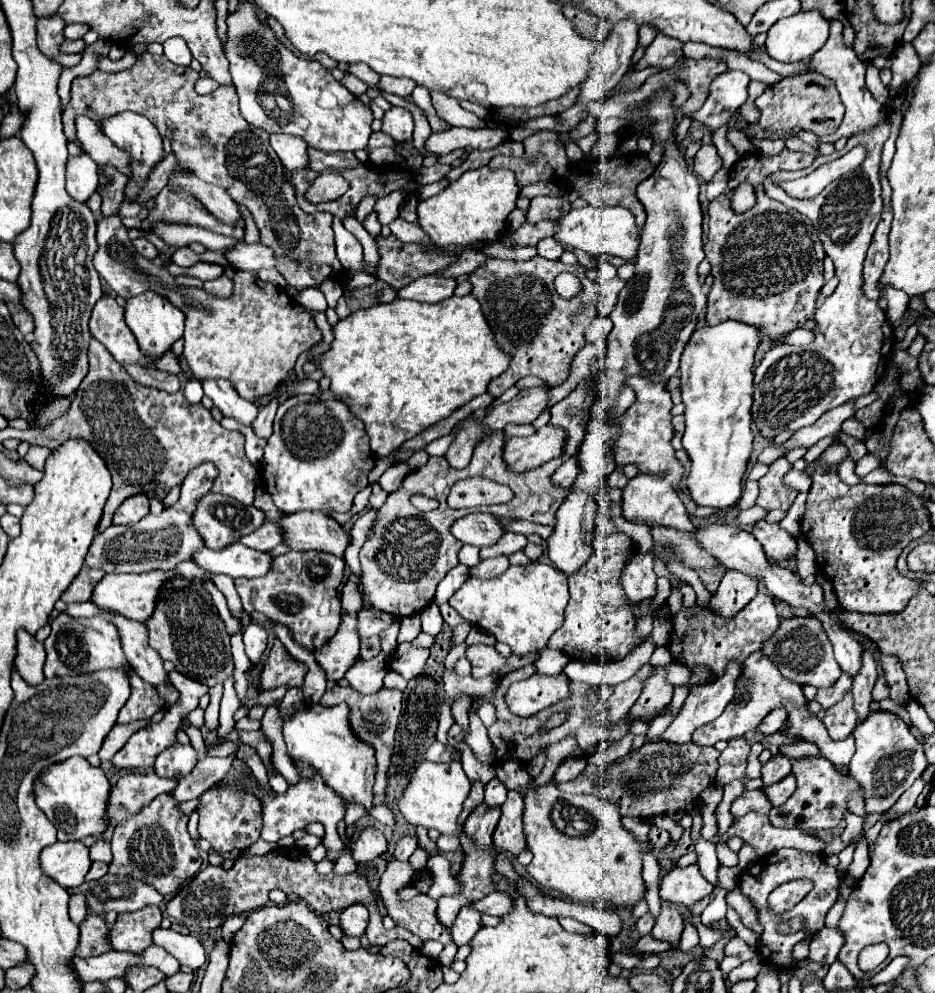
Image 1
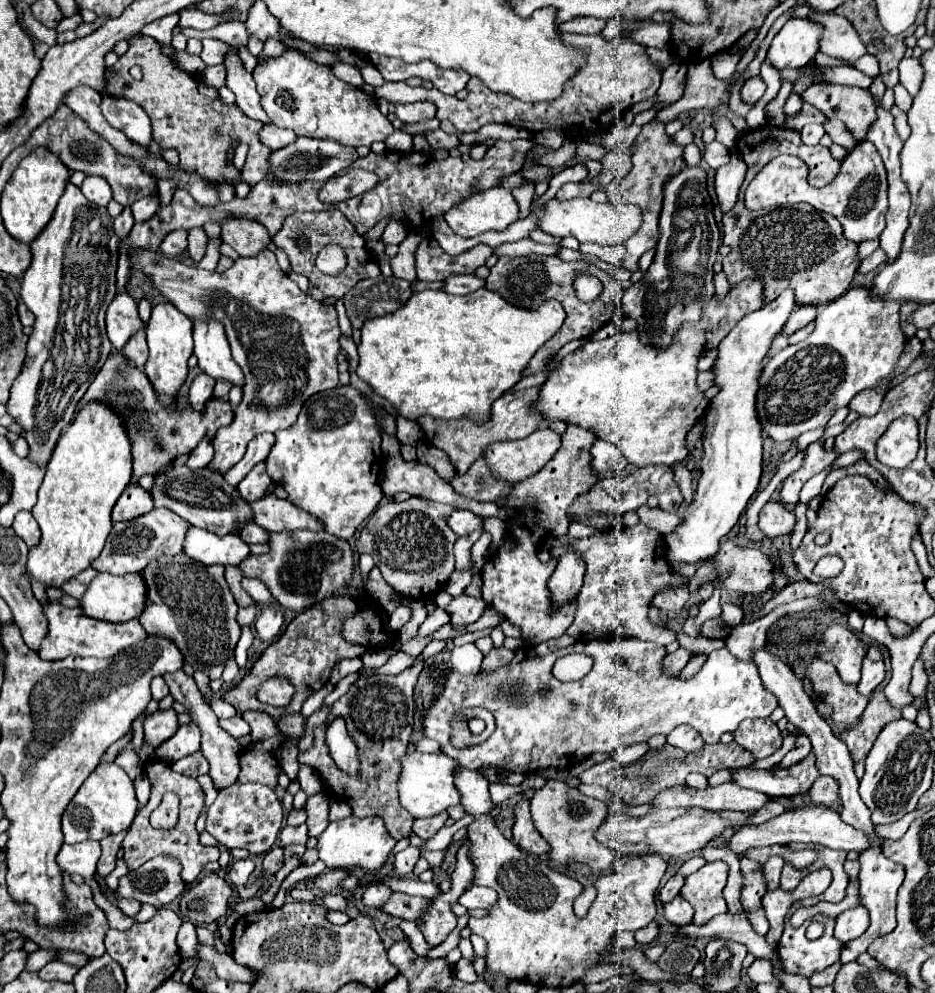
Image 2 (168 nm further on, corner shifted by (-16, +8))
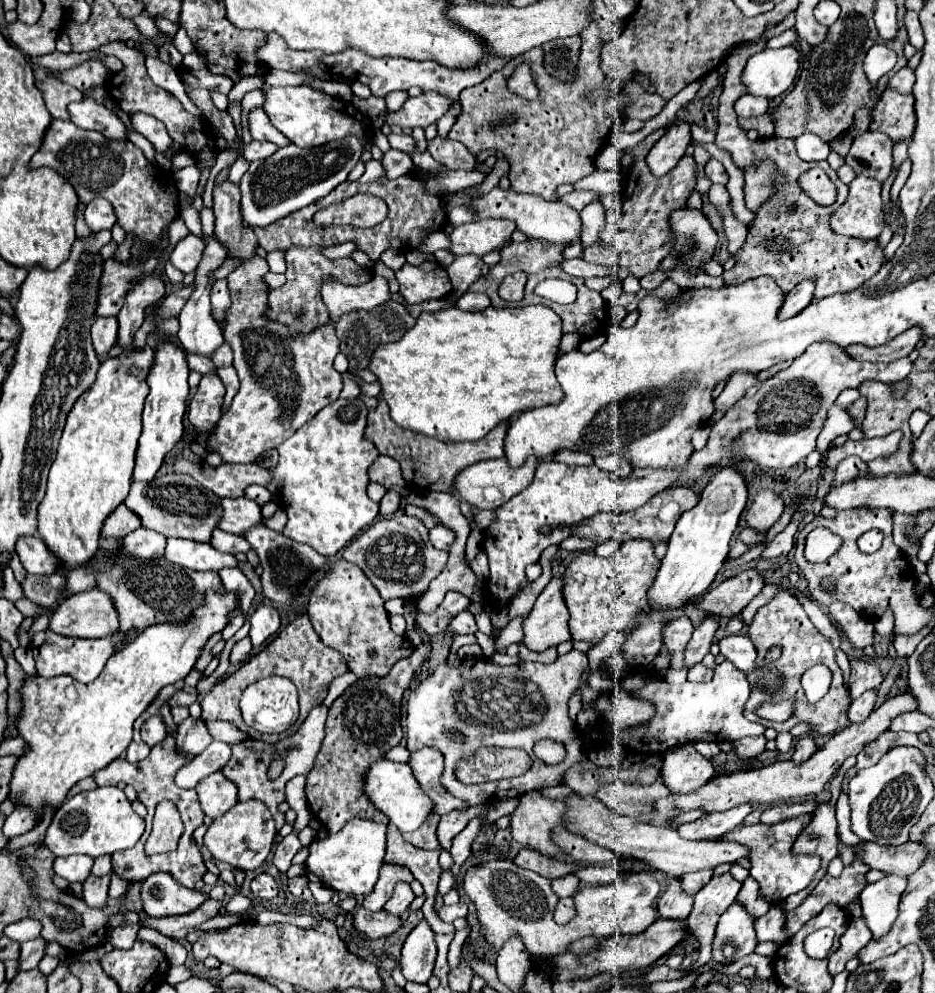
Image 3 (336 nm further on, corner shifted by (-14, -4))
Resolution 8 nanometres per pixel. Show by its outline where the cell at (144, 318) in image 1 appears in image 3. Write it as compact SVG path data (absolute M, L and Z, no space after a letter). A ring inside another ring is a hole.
M162 341L154 355L154 365L148 375L150 393L144 403L144 429L140 435L138 451L136 451L136 467L134 481L150 481L160 469L164 457L172 447L180 441L184 433L184 413L188 403L188 363L186 353L172 341Z

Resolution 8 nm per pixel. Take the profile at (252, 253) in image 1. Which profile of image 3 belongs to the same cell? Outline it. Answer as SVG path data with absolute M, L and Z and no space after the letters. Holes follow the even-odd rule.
M226 179L214 183L214 215L216 227L214 233L222 243L228 245L230 257L248 259L256 249L256 235L252 229L244 229L240 221L240 191Z

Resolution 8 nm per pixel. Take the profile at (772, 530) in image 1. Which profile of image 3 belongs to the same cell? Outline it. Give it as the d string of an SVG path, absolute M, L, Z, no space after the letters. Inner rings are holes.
M758 491L746 513L746 523L758 531L768 531L782 515L784 501L774 491Z

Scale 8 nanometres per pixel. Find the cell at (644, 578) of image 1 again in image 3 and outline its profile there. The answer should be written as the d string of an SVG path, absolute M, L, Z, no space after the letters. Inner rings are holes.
M680 617L670 621L664 627L664 645L670 653L670 667L672 669L688 669L684 665L684 649L694 633L694 627L688 617Z

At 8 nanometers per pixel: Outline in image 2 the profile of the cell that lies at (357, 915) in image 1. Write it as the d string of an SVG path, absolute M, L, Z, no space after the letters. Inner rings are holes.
M374 881L366 887L362 903L370 909L380 909L384 905L384 901L388 901L388 897L392 895L392 889L380 881Z

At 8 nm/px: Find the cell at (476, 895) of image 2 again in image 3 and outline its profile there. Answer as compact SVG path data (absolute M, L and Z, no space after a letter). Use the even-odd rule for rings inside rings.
M460 901L460 903L456 903L456 905L442 905L440 909L438 909L438 917L442 919L442 921L448 921L448 923L452 923L454 919L458 919L458 917L466 917L466 905Z

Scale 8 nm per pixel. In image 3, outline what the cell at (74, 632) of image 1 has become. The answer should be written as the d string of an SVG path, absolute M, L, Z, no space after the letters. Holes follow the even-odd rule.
M40 631L34 635L34 641L30 645L38 675L42 677L58 677L58 675L70 675L74 681L80 683L92 683L104 669L106 661L114 653L114 643L122 639L118 637L100 637L100 639L72 639L72 637L62 637L52 631Z

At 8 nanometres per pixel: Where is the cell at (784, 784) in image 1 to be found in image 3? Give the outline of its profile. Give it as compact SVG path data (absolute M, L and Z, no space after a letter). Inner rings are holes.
M898 693L886 699L886 703L882 707L878 707L876 711L870 713L870 717L866 719L866 723L860 725L848 725L846 729L838 731L836 735L830 737L830 741L816 751L808 761L804 763L792 763L792 761L776 761L768 767L762 769L752 769L752 771L736 771L736 773L718 773L712 781L708 781L704 787L690 791L690 793L670 793L664 799L654 801L654 809L662 815L662 817L670 817L674 813L686 813L692 809L702 809L706 813L710 811L726 811L730 807L736 807L740 803L782 803L788 799L804 799L808 795L820 793L824 789L824 785L832 779L832 775L838 771L838 767L842 765L842 761L850 755L858 755L862 751L862 747L866 747L868 743L872 743L882 731L886 731L890 727L890 721L896 715L908 713L918 709L918 701L914 699L914 695L908 693Z

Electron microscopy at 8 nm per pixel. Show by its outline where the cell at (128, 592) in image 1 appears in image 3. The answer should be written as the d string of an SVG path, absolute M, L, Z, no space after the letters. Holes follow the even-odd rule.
M90 589L60 603L48 629L66 637L106 637L120 629L118 613L108 593Z

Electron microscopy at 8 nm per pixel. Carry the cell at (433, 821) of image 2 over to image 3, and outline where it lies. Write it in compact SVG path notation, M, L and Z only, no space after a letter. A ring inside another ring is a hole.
M430 813L426 823L422 823L422 827L418 827L418 831L404 833L402 837L418 849L440 849L440 843L438 843L438 837L436 837L438 821L440 821L440 815Z

